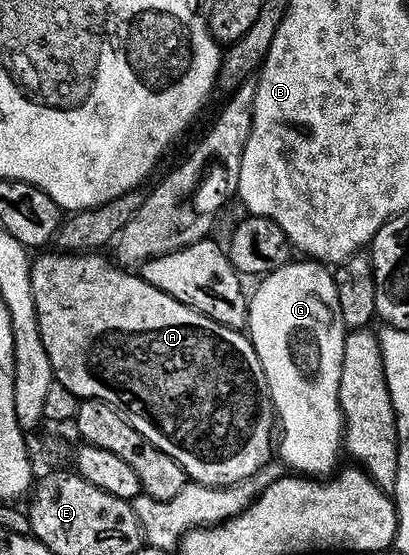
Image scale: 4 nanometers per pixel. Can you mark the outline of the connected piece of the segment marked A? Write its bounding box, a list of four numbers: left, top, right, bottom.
[30,252,274,487]

